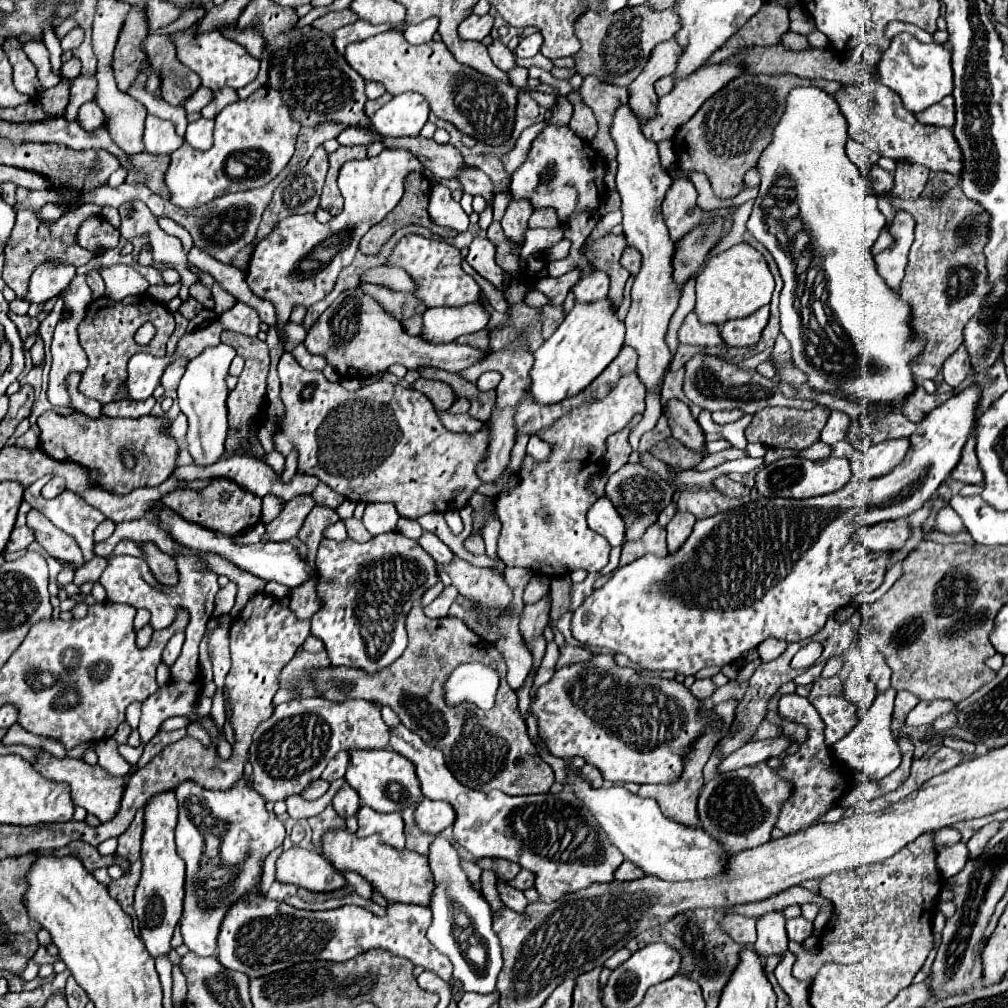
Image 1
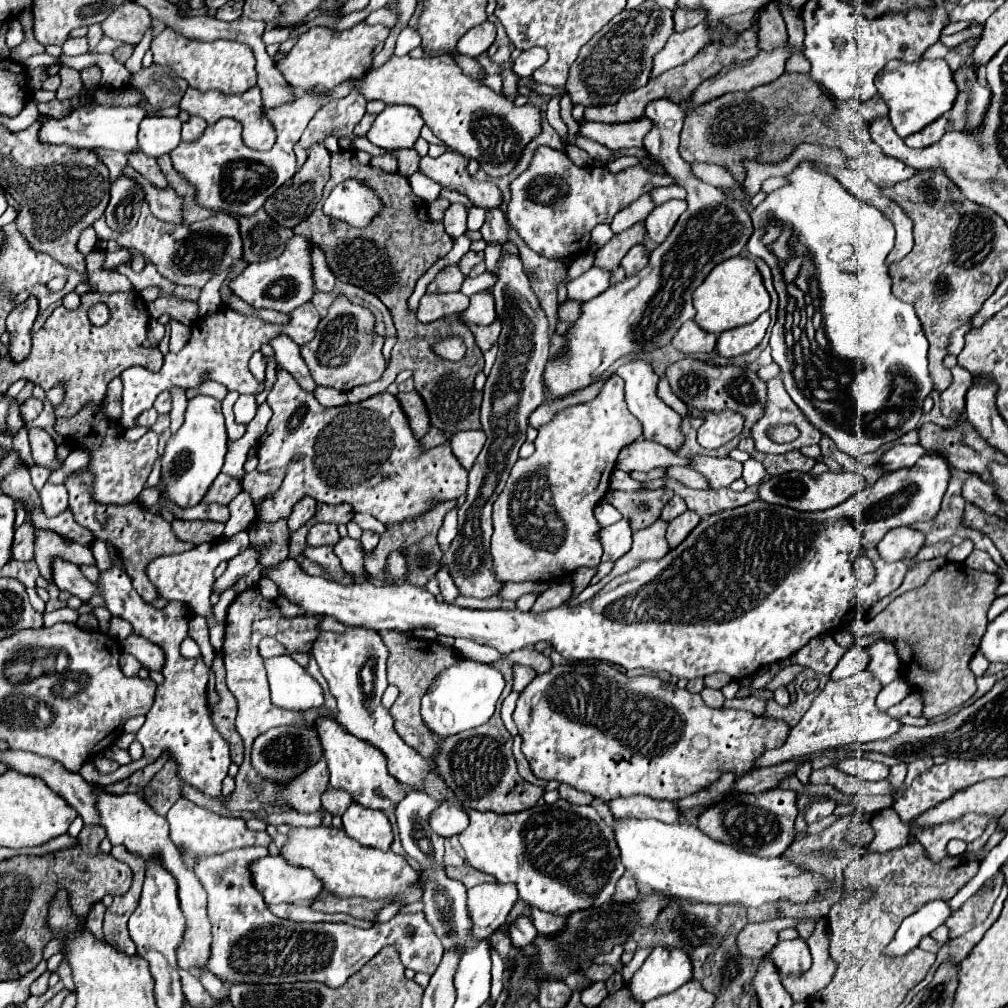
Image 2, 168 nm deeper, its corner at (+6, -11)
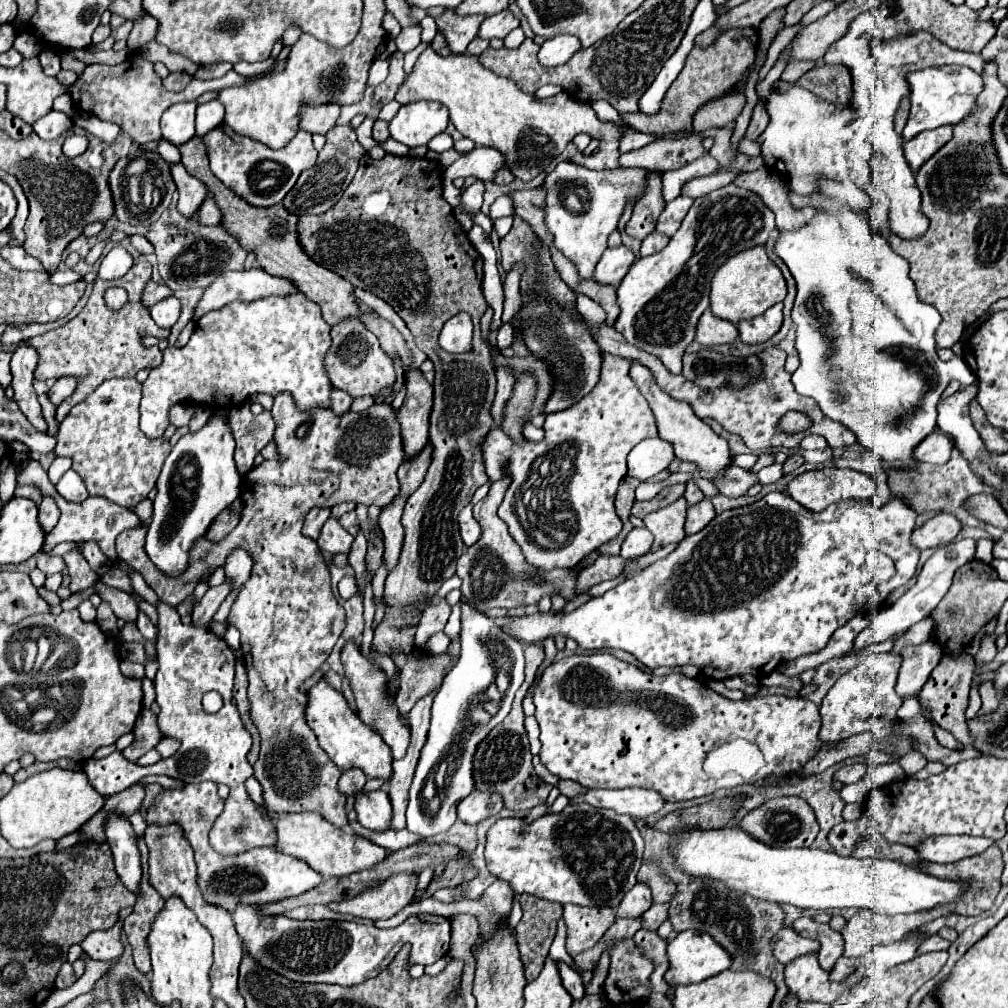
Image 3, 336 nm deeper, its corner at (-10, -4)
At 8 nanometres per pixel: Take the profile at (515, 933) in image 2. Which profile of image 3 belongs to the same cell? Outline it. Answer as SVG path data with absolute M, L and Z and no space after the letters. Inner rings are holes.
M558 962L560 966L560 976L562 976L562 982L564 982L564 988L568 990L568 994L574 998L574 1000L580 1000L584 998L584 984L582 984L582 976L570 968L568 964L564 962Z

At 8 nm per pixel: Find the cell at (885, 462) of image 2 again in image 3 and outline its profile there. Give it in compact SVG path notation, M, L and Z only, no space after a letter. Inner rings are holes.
M932 432L928 438L924 438L924 442L918 444L918 448L914 450L914 458L920 462L940 466L940 464L948 462L952 448L954 448L952 438L948 438L946 434L940 434L940 432Z

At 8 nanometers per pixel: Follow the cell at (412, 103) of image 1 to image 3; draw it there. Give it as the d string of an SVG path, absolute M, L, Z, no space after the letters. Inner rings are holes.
M412 102L400 106L390 122L390 136L408 148L426 146L448 126L448 108L440 102Z

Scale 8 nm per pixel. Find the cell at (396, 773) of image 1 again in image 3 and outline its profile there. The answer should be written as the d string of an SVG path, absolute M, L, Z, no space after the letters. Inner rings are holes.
M324 676L318 680L318 684L314 684L308 690L306 722L314 730L320 746L328 752L328 756L340 770L348 770L354 766L364 770L364 774L370 778L384 778L384 780L390 778L392 756L386 742L380 738L380 734L376 734L376 730L360 722L360 716L354 710L350 710L342 692L334 690Z

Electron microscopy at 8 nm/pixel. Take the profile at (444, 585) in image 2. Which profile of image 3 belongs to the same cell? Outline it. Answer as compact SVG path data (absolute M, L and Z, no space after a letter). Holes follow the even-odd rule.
M462 600L462 650L460 650L460 658L458 658L456 666L444 676L442 686L440 686L440 690L434 698L434 704L432 704L432 720L430 720L428 738L426 738L424 748L420 750L420 760L418 760L416 774L414 774L414 780L410 786L410 802L408 802L408 810L406 810L406 820L408 820L406 828L410 832L420 834L424 838L434 838L436 834L446 832L456 822L456 806L460 804L462 798L466 798L474 790L472 754L476 752L476 746L488 736L488 732L508 716L514 694L522 686L522 682L524 682L524 646L522 646L522 642L510 634L504 634L504 630L500 626L496 626L494 620L486 618L484 614L474 610L466 600ZM498 672L506 672L506 676L510 678L510 686L508 686L506 694L500 696L498 712L486 724L472 728L472 722L468 720L468 714L466 714L468 704L478 694L486 694L494 686Z

